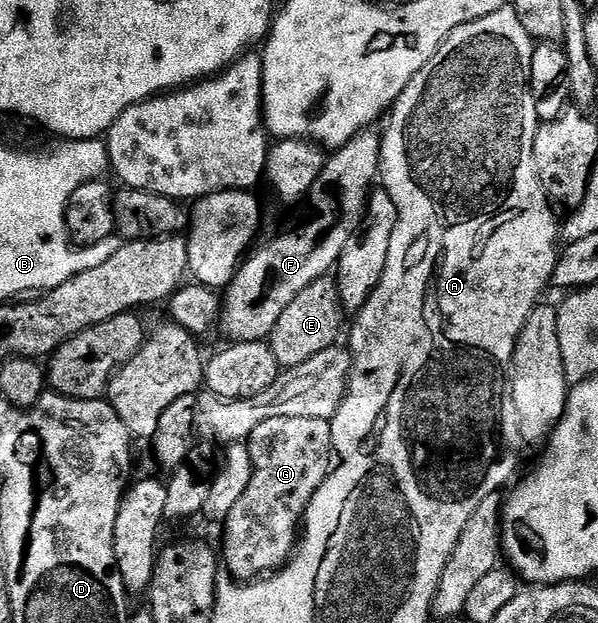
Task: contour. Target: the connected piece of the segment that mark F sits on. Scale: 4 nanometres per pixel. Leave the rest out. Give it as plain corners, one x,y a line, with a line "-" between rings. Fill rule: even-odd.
364,129
346,146
329,155
322,174
309,192
308,206
316,215
293,232
274,237
265,248
257,247
241,263
236,277
223,289
218,332
238,344
267,341
286,306
306,286
323,279
335,267
347,239
363,220
368,197
379,175
382,144
377,129

